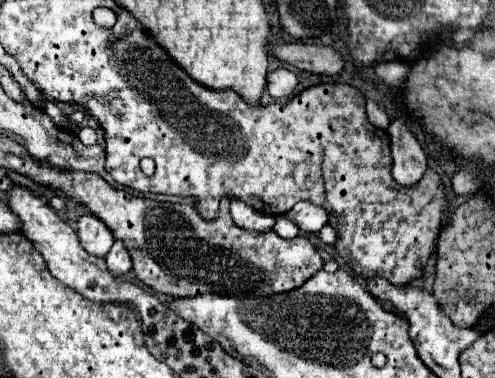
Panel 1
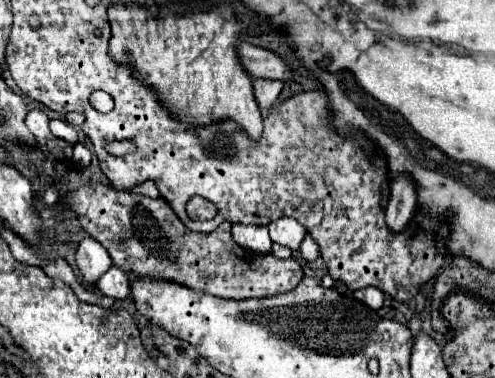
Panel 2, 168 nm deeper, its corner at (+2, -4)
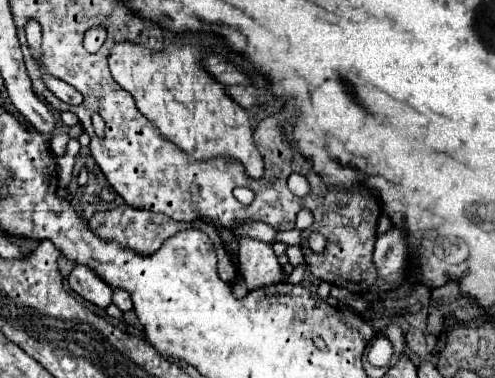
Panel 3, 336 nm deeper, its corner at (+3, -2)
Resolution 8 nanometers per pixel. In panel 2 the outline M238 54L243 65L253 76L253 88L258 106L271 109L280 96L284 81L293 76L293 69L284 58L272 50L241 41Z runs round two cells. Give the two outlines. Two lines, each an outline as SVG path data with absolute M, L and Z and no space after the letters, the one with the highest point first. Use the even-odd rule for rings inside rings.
M241 41L238 54L253 79L287 81L293 76L292 66L272 50Z
M253 79L253 88L258 106L261 109L271 109L276 104L278 96L280 96L284 81L274 79Z

